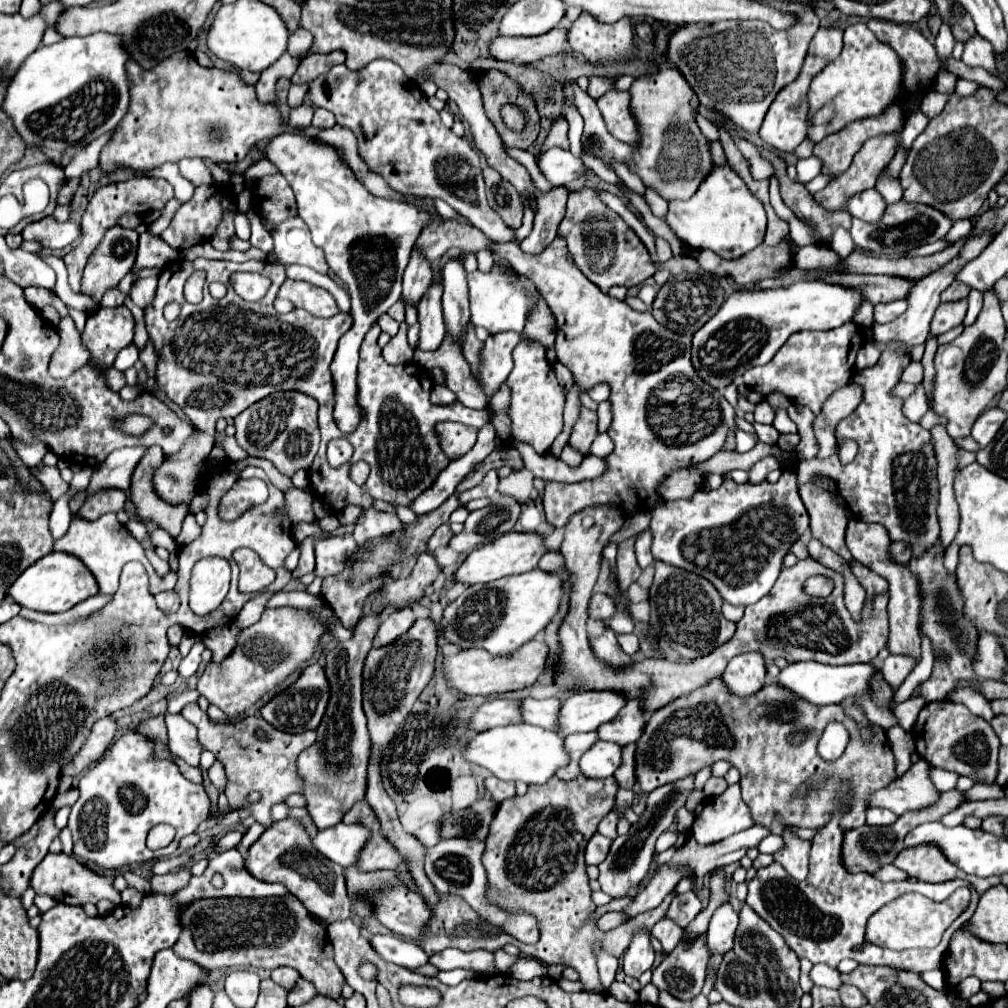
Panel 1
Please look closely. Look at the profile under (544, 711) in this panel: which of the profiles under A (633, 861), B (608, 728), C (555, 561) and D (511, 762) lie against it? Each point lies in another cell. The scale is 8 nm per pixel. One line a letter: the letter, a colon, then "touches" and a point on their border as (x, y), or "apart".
A: apart
B: apart
C: apart
D: touches (540, 726)

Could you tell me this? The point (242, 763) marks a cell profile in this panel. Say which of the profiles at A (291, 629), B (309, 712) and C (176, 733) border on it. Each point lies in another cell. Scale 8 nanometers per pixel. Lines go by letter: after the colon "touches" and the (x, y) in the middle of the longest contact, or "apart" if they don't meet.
A: touches (237, 718)
B: touches (282, 730)
C: touches (196, 729)

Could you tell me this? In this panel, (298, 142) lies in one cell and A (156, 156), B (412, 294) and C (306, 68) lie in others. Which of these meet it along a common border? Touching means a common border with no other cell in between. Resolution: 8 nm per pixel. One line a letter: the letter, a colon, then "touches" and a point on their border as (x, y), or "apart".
A: touches (281, 134)
B: touches (403, 273)
C: apart

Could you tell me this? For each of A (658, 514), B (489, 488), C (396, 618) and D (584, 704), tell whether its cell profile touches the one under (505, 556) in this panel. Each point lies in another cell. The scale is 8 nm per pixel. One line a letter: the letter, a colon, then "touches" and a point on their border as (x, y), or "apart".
A: apart
B: apart
C: apart
D: apart

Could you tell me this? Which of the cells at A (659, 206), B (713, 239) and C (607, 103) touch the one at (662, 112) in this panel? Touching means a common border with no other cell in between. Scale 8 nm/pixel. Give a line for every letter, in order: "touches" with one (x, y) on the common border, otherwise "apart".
A: touches (657, 192)
B: touches (697, 187)
C: touches (634, 117)

